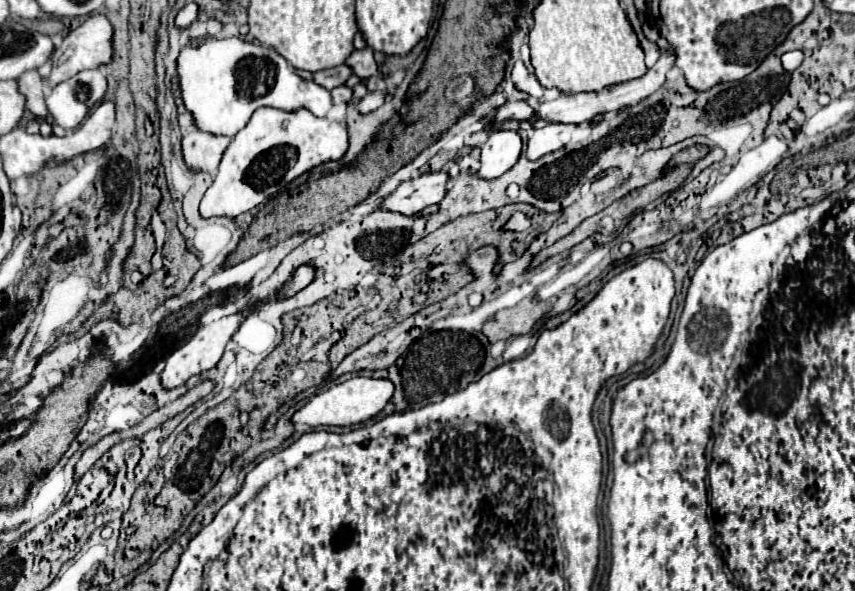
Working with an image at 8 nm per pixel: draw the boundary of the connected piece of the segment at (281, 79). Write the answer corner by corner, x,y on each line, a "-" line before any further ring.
240,37
212,39
194,47
188,43
178,57
178,79
186,109
194,115
198,129
234,137
246,127
258,107
276,107
282,111
308,109
316,117
326,117
332,107
330,91
296,75
294,67
272,47
246,43

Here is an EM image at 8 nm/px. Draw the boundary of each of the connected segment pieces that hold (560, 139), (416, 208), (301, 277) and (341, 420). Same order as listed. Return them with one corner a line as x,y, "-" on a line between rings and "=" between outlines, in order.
548,123
542,129
534,129
532,135
528,137
528,147
526,155
528,159
538,159
544,157
546,153
554,153
562,149
570,141
570,133
574,131
576,125
564,125
564,123
=
430,171
416,179
404,181
392,195
382,203
382,209
400,211
404,215
420,213
422,209
436,205
446,195
446,185
450,177
444,171
=
302,265
302,267
294,273
292,281
286,283
286,287
284,287
284,295
294,295
296,291
304,289
304,287
312,281
312,277
314,277
314,269
312,269
310,265
=
352,377
340,385
330,387
328,391
312,397
300,411
294,413
292,423
294,425
308,425
308,427
316,427
316,425
350,427
356,423
364,423
364,421
372,419
374,415
378,415
386,407
392,393
394,393
394,383
390,379

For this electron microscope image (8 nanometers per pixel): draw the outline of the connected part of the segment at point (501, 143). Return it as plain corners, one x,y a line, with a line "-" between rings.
492,131
482,147
478,177
494,179
510,171
520,157
522,141
516,131

